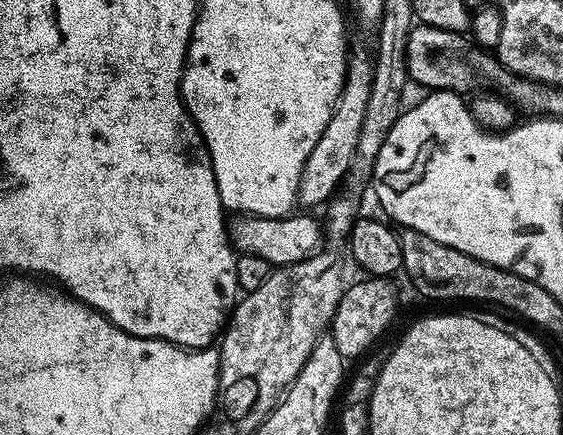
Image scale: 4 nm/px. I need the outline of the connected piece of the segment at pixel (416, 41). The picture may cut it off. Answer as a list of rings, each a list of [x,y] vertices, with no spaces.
[[[422,24],[412,25],[407,37],[405,48],[405,60],[407,61],[407,76],[412,83],[419,86],[427,86],[428,91],[454,90],[466,91],[466,86],[474,78],[480,78],[488,82],[496,91],[511,90],[517,83],[516,75],[503,67],[494,53],[484,52],[475,44],[467,34],[449,32],[445,28],[433,28]]]

